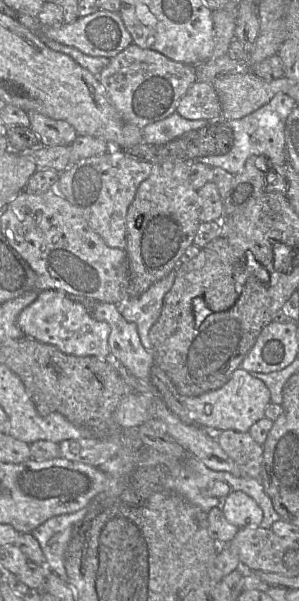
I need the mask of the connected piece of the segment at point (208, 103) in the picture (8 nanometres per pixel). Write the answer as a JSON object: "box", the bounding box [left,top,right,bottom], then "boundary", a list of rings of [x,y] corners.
{"box":[176,81,222,120],"boundary":[[[196,81],[181,98],[176,113],[189,120],[209,120],[222,117],[222,108],[213,86]]]}

